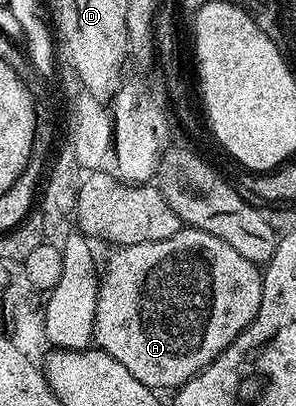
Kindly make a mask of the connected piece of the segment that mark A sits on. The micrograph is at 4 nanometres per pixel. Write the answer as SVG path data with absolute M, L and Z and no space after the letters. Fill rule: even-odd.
M184 226L163 241L119 247L114 253L100 276L93 343L149 388L181 388L207 368L260 310L259 265L198 228Z

